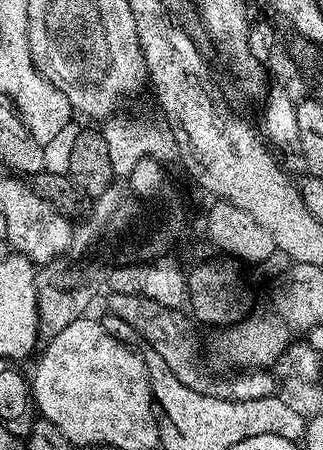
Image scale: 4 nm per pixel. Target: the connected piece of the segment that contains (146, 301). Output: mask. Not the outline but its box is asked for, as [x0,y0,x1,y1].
[108,292,278,402]

